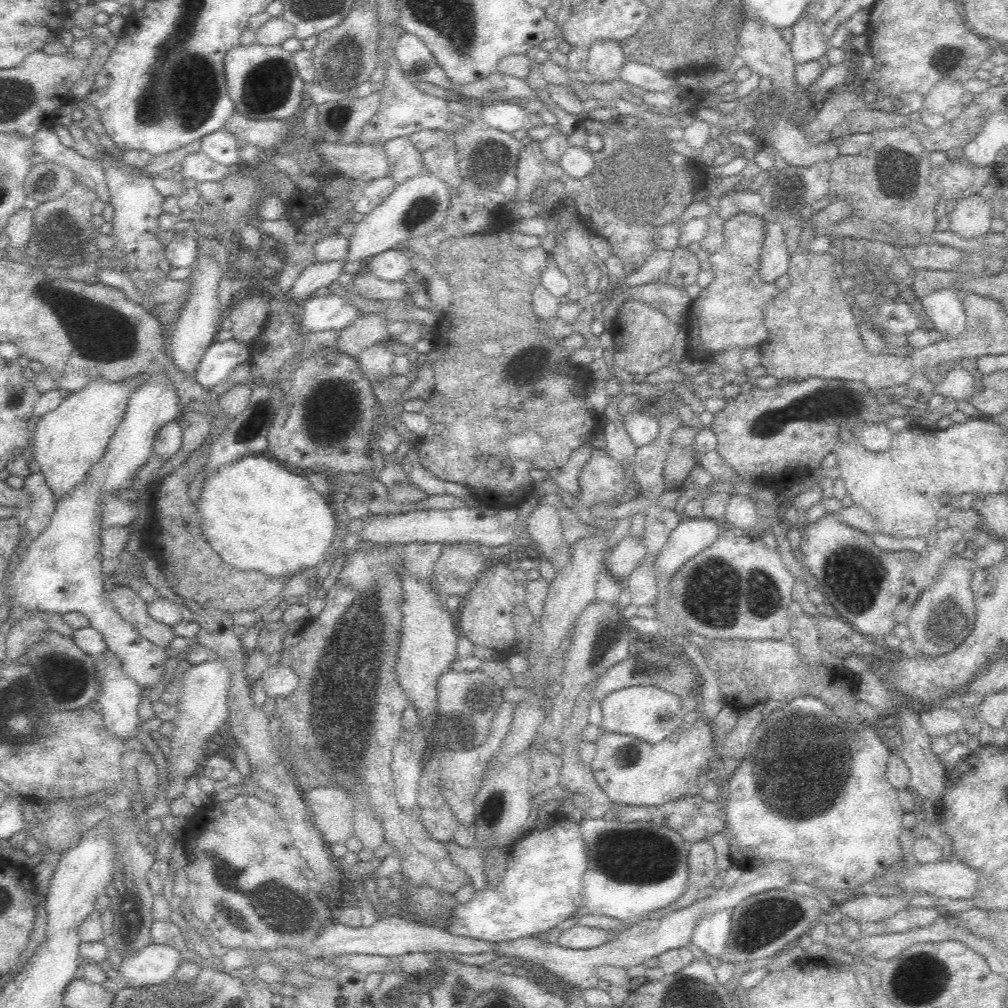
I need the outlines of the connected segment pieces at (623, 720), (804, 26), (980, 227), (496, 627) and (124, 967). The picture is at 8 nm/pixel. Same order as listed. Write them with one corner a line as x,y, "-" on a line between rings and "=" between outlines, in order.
634,685
630,688
616,689
599,702
602,711
599,726
602,726
604,732
632,734
636,739
646,741
648,744
658,744
680,726
683,712
681,699
678,695
656,686
=
803,14
798,22
791,26
792,39
790,48
797,65
822,60
829,49
828,38
820,30
822,24
817,20
806,18
=
974,193
956,201
955,209
948,214
943,227
964,238
981,238
990,231
992,218
988,201
=
492,564
490,568
482,571
480,578
474,586
468,590
464,601
464,607
460,614
460,622
457,624
460,634
468,637
476,647
482,646
497,652
510,650
516,644
514,624
512,624
512,612
516,604
524,604
523,583
514,581
512,571
508,566
=
153,942
140,952
124,958
111,973
124,978
124,986
149,987
167,983
166,980
173,976
182,961
182,955
176,947

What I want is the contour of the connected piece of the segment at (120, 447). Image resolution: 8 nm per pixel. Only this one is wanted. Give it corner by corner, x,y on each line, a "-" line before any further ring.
150,372
148,375
146,382
135,388
134,392
130,394
122,423
112,435
101,459
90,468
85,483
79,484
68,496
63,496
63,499
56,503
50,524
30,543
30,546
21,556
20,564
16,566
16,570
7,576
7,583
11,592
10,611
22,607
27,608
27,610
61,615
67,612
83,614
89,620
89,624
105,638
107,649
113,656
116,656
123,671
141,687
164,685
170,679
162,676
164,662
167,659
166,649
152,644
136,631
136,627
130,625
128,621
124,621
122,615
116,611
114,603
108,597
108,585
104,582
105,575
103,574
102,562
100,562
100,535
103,529
100,516
102,516
104,498
108,494
117,495
124,488
131,486
136,472
150,458
150,454
153,454
152,446
154,446
158,431
172,420
178,420
182,413
175,386
166,373

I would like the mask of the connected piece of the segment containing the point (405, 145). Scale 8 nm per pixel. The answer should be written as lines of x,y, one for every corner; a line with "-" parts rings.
402,136
398,139
389,140
383,144
383,147
391,162
389,177
397,185
410,176
426,172
423,153
412,144
408,137

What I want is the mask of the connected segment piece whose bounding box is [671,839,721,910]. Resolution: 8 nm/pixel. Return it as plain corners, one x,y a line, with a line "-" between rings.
708,839
696,840
689,844
687,861
687,890
671,905
672,910
686,908
700,899
712,888
714,878
721,872
716,864
714,847

